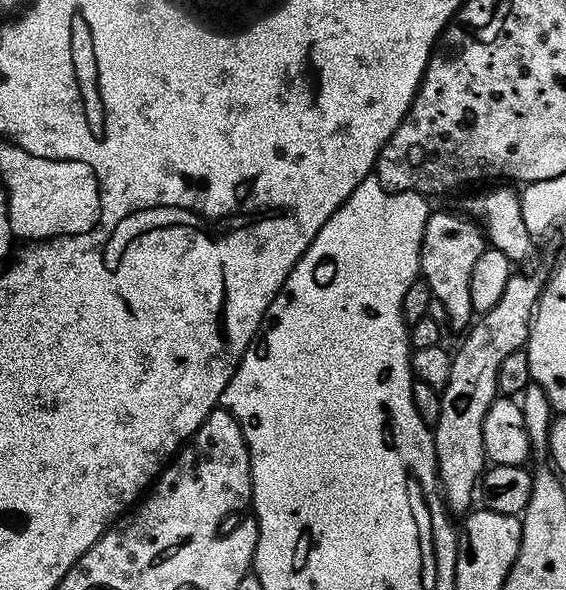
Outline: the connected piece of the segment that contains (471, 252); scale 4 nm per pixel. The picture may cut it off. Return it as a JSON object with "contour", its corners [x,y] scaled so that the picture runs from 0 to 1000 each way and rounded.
{"contour":[[[756,361],[740,429],[746,476],[758,481],[761,503],[774,524],[777,519],[790,531],[788,551],[797,551],[809,563],[823,561],[841,537],[836,508],[829,502],[829,468],[836,468],[836,447],[843,447],[850,427],[864,417],[853,385],[845,375],[825,369],[811,363]]]}

